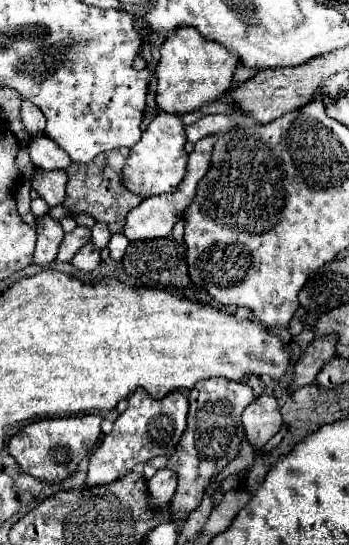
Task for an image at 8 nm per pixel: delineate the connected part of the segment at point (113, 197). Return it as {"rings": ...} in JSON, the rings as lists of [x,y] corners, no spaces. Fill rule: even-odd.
{"rings":[[[115,148],[109,152],[103,152],[95,156],[91,164],[75,164],[71,162],[67,168],[67,196],[63,206],[71,214],[89,214],[97,222],[105,222],[111,230],[111,234],[117,234],[123,230],[125,216],[131,208],[139,206],[143,200],[139,194],[133,194],[123,186],[123,166],[129,156],[129,148]]]}

